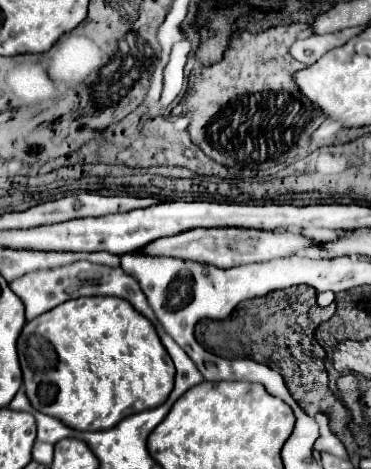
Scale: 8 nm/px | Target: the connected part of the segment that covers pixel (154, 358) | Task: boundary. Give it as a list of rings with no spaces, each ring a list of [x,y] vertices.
[[[79,297],[27,321],[17,341],[23,385],[33,407],[77,431],[103,431],[121,419],[159,407],[175,387],[175,365],[151,321],[119,297]]]

